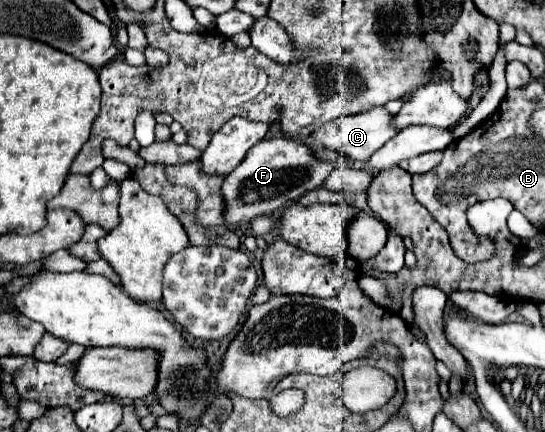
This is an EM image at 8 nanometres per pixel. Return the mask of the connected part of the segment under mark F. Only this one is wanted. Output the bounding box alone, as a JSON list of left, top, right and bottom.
[223,137,337,227]

